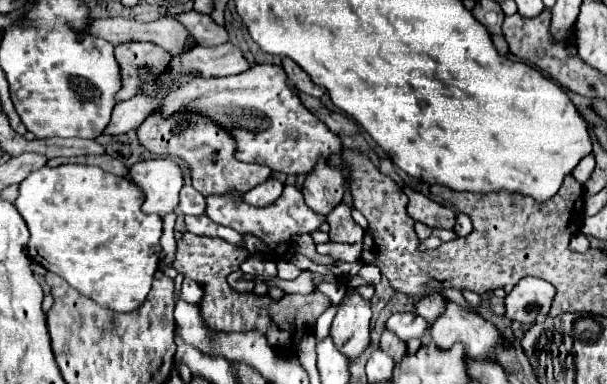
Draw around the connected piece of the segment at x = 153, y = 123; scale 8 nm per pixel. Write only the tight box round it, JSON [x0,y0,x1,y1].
[139,114,271,194]

